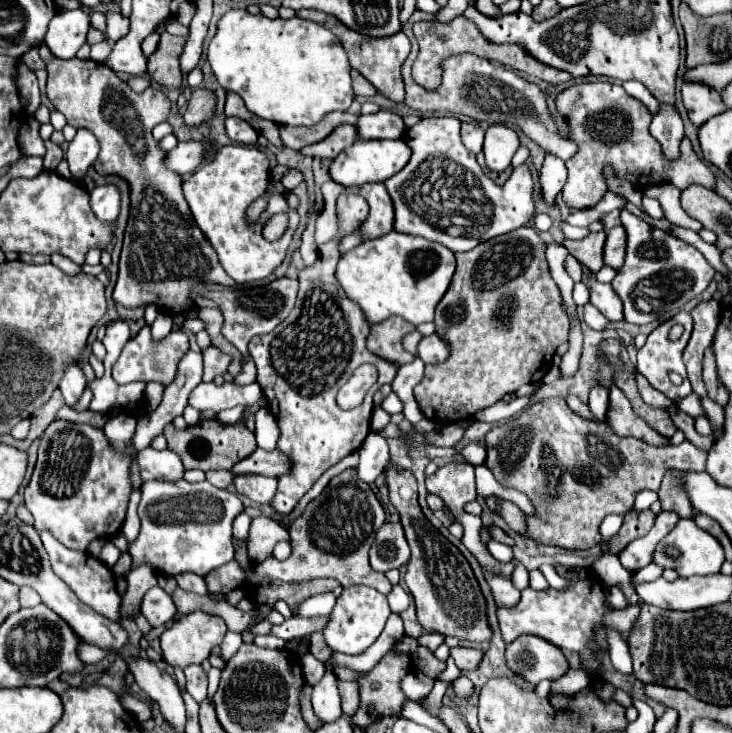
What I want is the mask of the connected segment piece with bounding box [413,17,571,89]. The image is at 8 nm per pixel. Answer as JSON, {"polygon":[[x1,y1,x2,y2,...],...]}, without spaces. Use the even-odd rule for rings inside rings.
{"polygon":[[455,17,453,21,449,23,441,23,441,21,423,21,423,23,415,23,413,25,413,33,417,37,417,43,419,43,419,55,415,59,415,65,413,65,413,77,419,85,423,85,425,89,437,89,439,87,439,77,441,77,441,61,449,55,457,55,457,53,473,53,473,55,479,55,479,57,485,57,489,61,495,61,497,63,503,63,511,69,517,69,517,71,523,71,531,77,537,77,537,79,543,79,543,81,549,81,549,83,565,83,571,79,569,73,565,71,559,71,559,69,553,69,553,67,547,67,539,61,535,61,533,57,527,57,527,53,521,49,521,47,515,47,515,45,497,45,497,43,491,43,487,41,479,29,467,21,465,17]]}

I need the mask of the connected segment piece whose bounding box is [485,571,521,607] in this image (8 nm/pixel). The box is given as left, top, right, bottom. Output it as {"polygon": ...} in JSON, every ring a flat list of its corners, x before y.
{"polygon":[[485,571,485,577,493,589,493,595,495,595,495,601,499,607,511,607,519,601,521,593,519,589,511,583,511,577,501,577,501,575,493,575,489,571]]}

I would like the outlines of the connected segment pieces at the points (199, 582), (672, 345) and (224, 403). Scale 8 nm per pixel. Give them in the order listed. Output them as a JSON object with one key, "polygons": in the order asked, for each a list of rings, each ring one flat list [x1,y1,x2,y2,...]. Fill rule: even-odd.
{"polygons":[[[181,573,175,579,180,588,188,588,201,596,207,594,208,589,203,577,195,575,195,573]],[[679,311,675,317,671,317,669,321,665,321,665,323,661,323,657,329,653,329,651,331,651,335,647,337,647,343,639,349,639,353,637,353,637,371,639,373,643,373,645,377,647,377,647,381,657,389,657,391,661,391,663,395,667,395,669,399,681,399,681,397,685,397,685,395,689,395,691,393,691,385,689,385,689,379,687,379,687,373,685,373,685,365,683,365,683,361,681,361,681,353,683,353,683,349,685,349,685,345,687,345,687,341,689,341,689,335,691,335,691,329,693,329,693,321,691,321,691,313,687,313,687,311],[673,325,683,325,683,335,677,339,677,341,671,341,669,339,669,331,671,331,671,327],[669,371,675,371,675,373,679,373,681,377,683,377,683,385,673,385,671,383,671,379,669,379]],[[199,383,191,393,189,393,189,405,195,409,213,409,213,411,223,411,229,407,251,407,259,403,263,397,261,387,257,383,237,387,235,383,223,383,221,387,215,383]]]}

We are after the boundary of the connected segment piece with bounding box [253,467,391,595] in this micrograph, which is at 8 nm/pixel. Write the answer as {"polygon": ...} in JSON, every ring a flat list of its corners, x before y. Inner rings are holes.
{"polygon":[[355,467,345,469,335,475,325,491,313,499,303,515,291,525,289,535,293,541,293,553,285,561,267,559,253,567,257,577,273,577,279,581,305,581,315,577,335,577,341,581,341,587,351,585,369,585,379,593,387,595,391,591,389,579,371,569,369,549,375,541,375,533,385,523,385,511,373,493,371,485,359,481]]}

